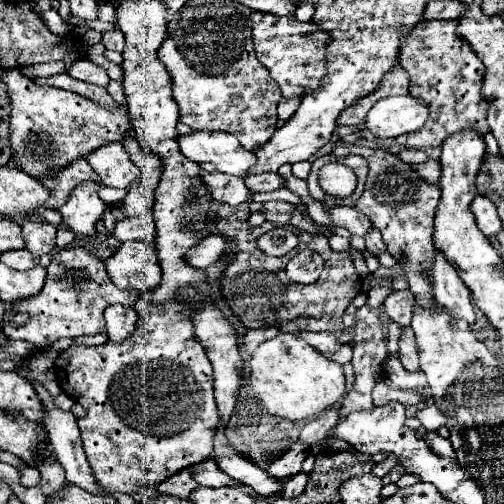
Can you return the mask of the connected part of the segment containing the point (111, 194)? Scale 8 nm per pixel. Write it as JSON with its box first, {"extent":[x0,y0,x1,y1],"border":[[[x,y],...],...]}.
{"extent":[98,185,124,205],"border":[[[102,185],[100,191],[98,191],[100,199],[106,203],[106,205],[118,205],[122,199],[124,199],[124,189],[114,189],[114,187],[106,187]]]}

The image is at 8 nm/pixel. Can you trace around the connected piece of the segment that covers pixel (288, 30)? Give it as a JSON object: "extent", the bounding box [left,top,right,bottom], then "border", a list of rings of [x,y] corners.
{"extent":[252,11,328,99],"border":[[[252,11],[252,39],[260,63],[270,71],[272,79],[276,79],[286,99],[302,99],[320,85],[320,79],[326,71],[324,47],[328,45],[328,35],[324,35],[316,23],[300,23],[294,17],[278,17]]]}

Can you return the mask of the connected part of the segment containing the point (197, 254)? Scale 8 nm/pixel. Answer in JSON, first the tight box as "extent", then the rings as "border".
{"extent":[188,235,228,269],"border":[[[208,235],[196,247],[192,247],[192,251],[188,251],[188,263],[192,263],[192,267],[206,269],[208,265],[224,257],[226,247],[228,247],[228,241],[224,237]]]}

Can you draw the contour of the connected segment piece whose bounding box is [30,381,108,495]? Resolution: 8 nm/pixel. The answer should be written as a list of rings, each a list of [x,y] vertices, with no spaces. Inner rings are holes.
[[[30,381],[38,393],[38,399],[42,401],[42,407],[44,407],[44,413],[46,413],[46,419],[44,419],[44,427],[48,431],[48,439],[50,439],[50,447],[52,451],[56,451],[58,455],[58,461],[60,465],[64,467],[66,471],[66,481],[68,483],[74,483],[78,487],[82,487],[84,491],[88,493],[94,493],[94,495],[108,495],[108,491],[100,491],[100,485],[94,483],[92,479],[92,469],[88,467],[88,459],[84,455],[84,447],[82,447],[82,439],[80,439],[80,431],[78,431],[78,425],[76,425],[76,417],[68,411],[62,411],[56,407],[54,403],[54,397],[44,389],[42,381]]]

